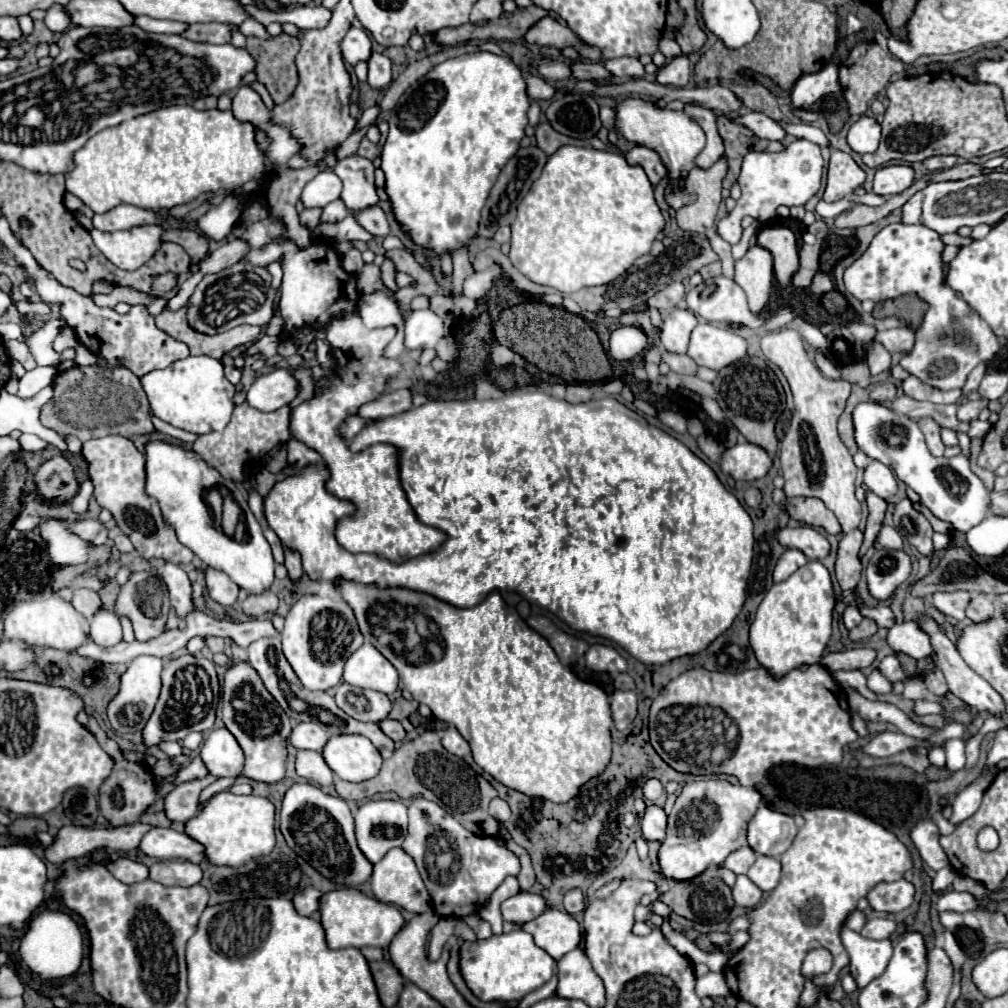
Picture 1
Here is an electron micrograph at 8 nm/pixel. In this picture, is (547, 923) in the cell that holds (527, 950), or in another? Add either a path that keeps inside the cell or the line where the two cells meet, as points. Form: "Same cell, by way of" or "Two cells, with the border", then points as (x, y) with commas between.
Two cells, with the border (521, 928), (529, 932), (534, 942), (557, 961)

